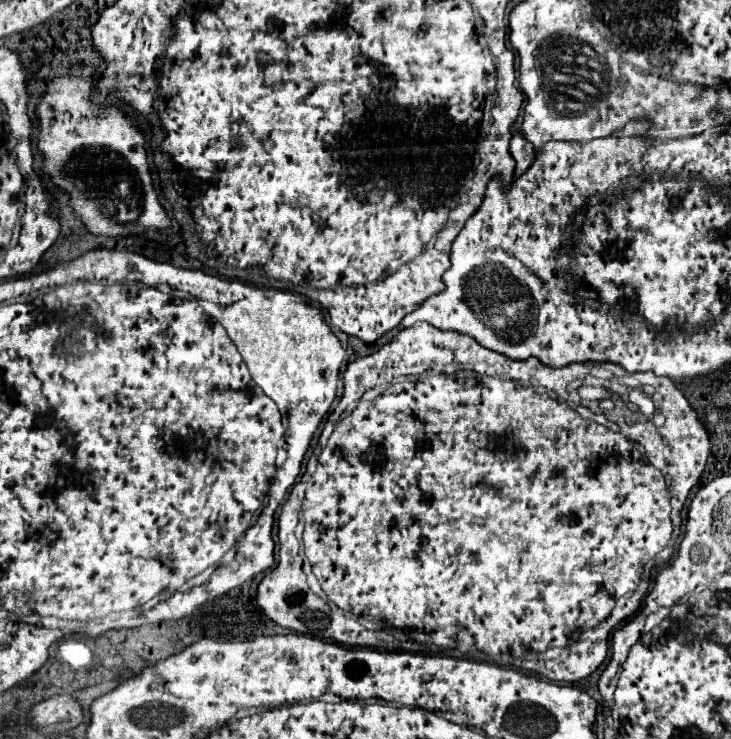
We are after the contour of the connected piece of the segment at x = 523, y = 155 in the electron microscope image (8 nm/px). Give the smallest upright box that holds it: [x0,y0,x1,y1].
[510,125,534,175]

